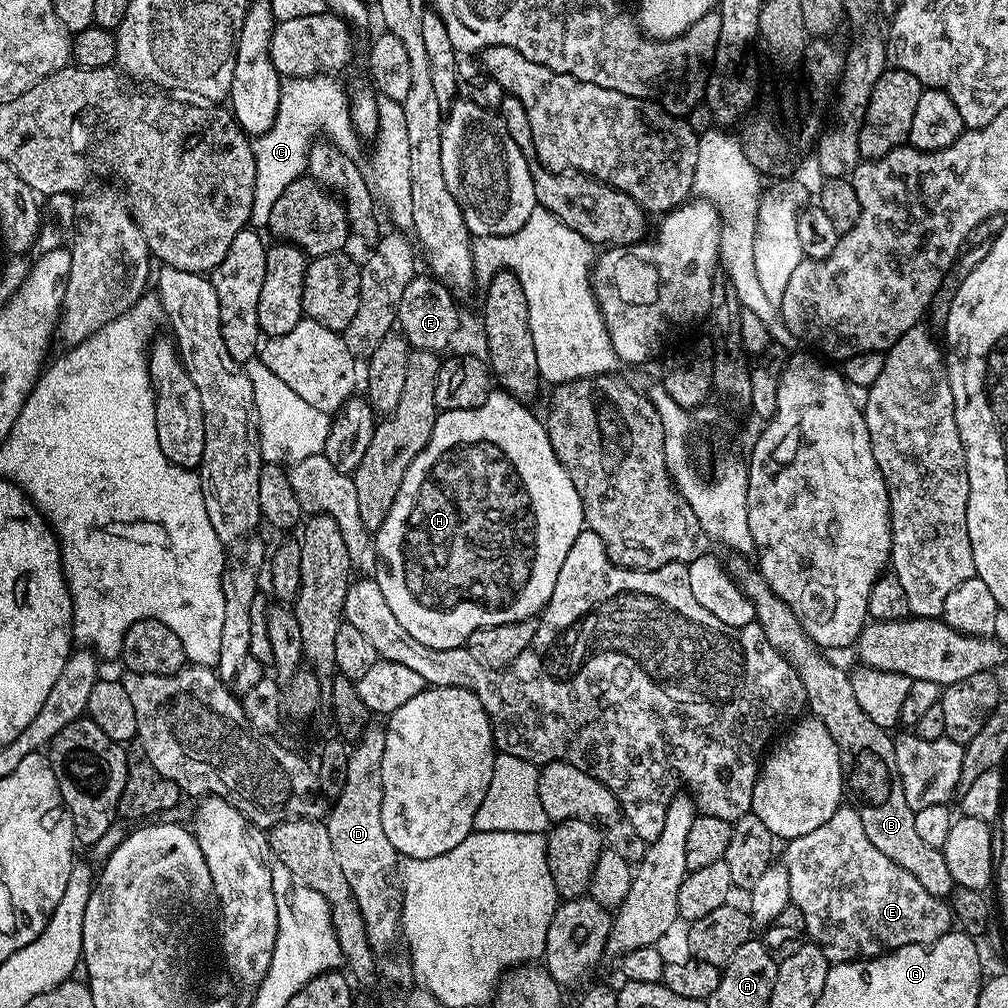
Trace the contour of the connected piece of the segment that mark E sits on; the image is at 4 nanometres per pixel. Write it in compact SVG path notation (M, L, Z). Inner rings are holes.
M841 806L834 818L822 822L818 830L810 830L810 834L787 841L785 848L788 849L782 863L783 871L788 873L791 907L797 908L804 916L807 939L812 939L809 941L819 947L829 965L882 956L907 944L932 944L954 924L951 907L941 897L930 894L910 870L882 854L882 850L878 850L878 846L866 836L866 826L859 811L852 808Z

